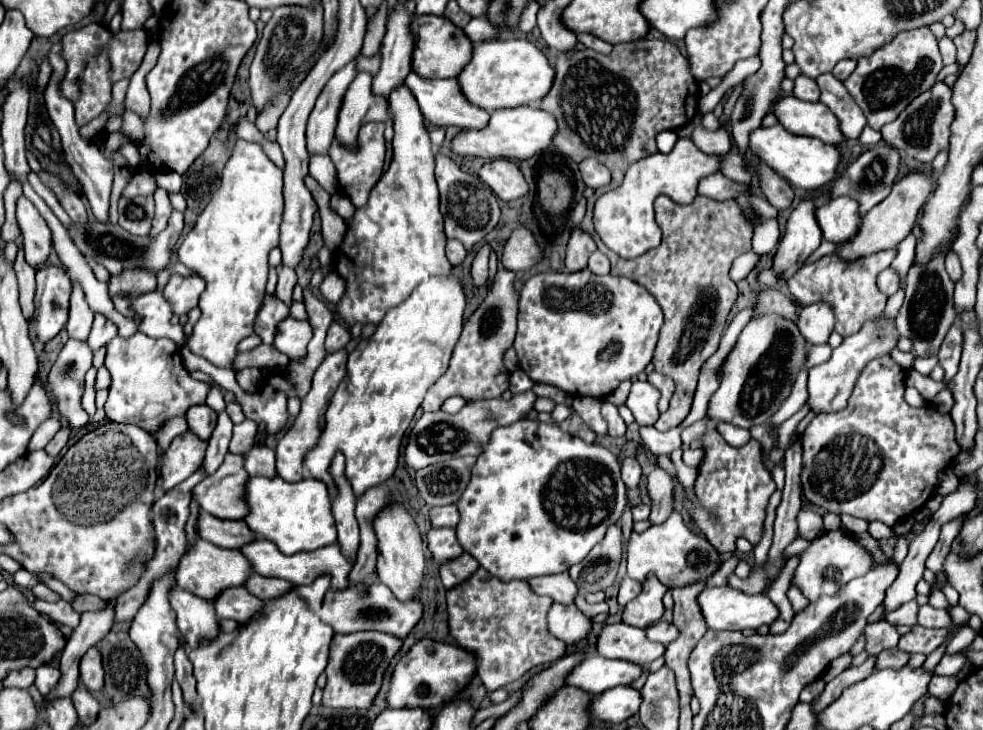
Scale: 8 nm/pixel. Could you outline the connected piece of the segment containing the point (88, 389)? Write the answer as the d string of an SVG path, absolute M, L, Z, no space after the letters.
M89 369L87 375L85 375L83 405L85 405L85 411L87 411L89 415L95 413L95 373L97 373L97 369Z

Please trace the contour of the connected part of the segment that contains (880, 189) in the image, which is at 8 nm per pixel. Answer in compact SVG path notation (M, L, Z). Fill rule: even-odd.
M879 141L875 147L865 151L855 163L851 163L845 169L845 173L835 181L835 185L831 189L831 197L847 195L847 197L859 201L859 205L861 205L859 215L865 215L871 207L881 203L891 193L891 187L893 187L893 183L897 181L897 175L899 175L899 163L901 163L899 151L893 149L891 145L887 145L885 141Z

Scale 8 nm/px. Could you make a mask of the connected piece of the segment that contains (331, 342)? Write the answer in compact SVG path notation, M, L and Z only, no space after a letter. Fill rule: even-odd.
M333 323L327 331L327 341L325 341L325 349L327 353L337 353L341 351L347 343L349 343L351 335L349 335L349 329L341 323Z

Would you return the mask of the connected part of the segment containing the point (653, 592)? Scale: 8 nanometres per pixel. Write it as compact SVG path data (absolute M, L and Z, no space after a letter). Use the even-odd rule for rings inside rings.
M649 575L649 579L643 583L641 595L623 607L623 623L641 627L641 629L657 623L665 613L665 607L661 601L665 591L667 587L661 581L657 581L653 575Z

